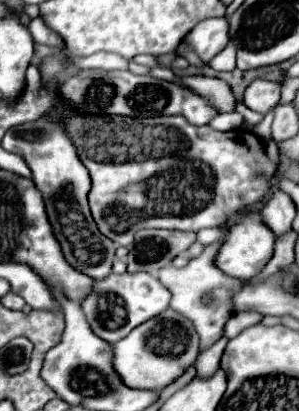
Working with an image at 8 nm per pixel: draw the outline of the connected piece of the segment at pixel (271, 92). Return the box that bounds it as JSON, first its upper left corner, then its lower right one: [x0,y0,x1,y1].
[244,79,282,115]

